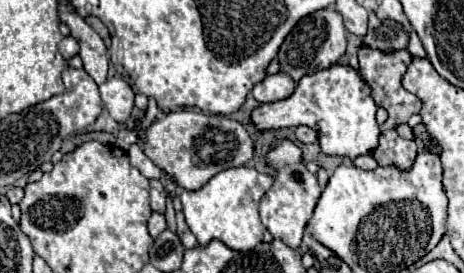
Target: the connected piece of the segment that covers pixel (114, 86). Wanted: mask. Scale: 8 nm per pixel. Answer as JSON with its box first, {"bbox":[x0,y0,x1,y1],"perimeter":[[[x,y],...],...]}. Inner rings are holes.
{"bbox":[100,78,134,122],"perimeter":[[[108,78],[100,84],[100,96],[116,122],[126,122],[134,108],[134,90],[124,78]]]}

